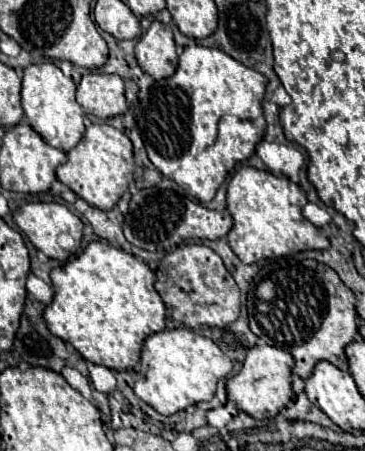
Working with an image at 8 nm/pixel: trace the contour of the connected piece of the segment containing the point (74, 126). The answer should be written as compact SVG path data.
M44 62L24 68L22 108L28 118L28 124L44 138L44 142L64 152L72 150L84 134L84 110L76 102L74 94L76 94L74 80L70 76L64 76L56 64Z

